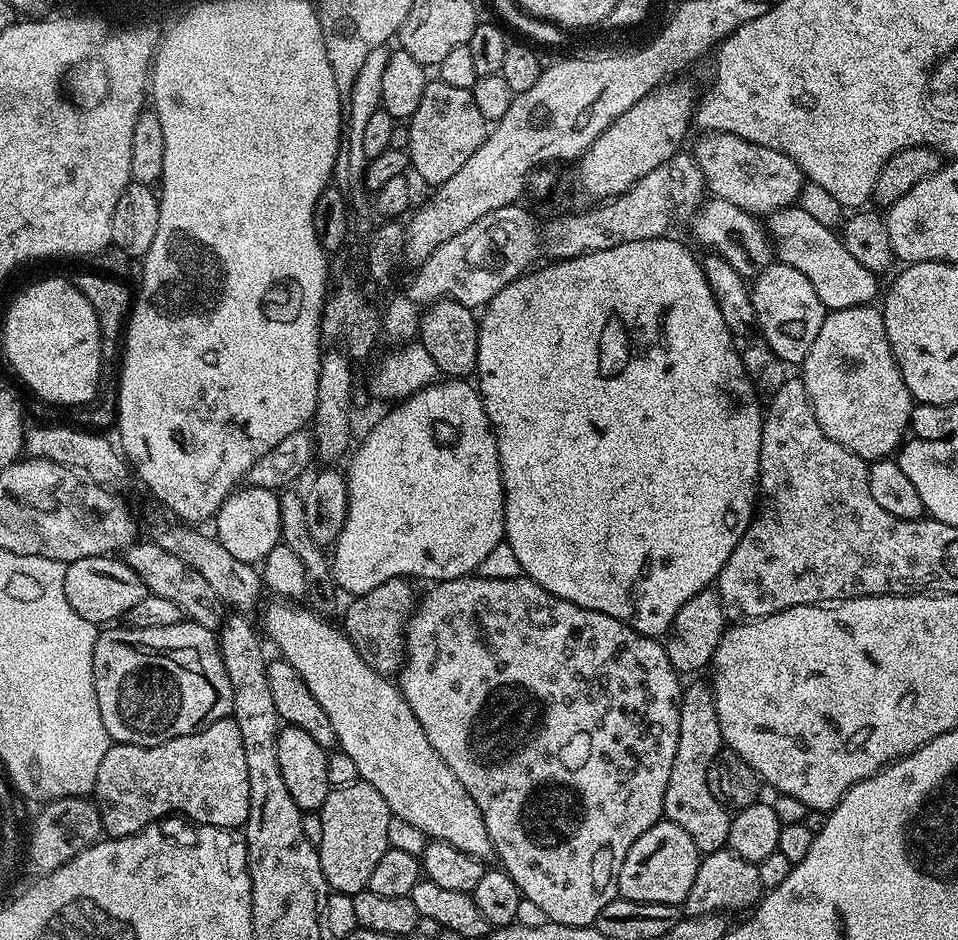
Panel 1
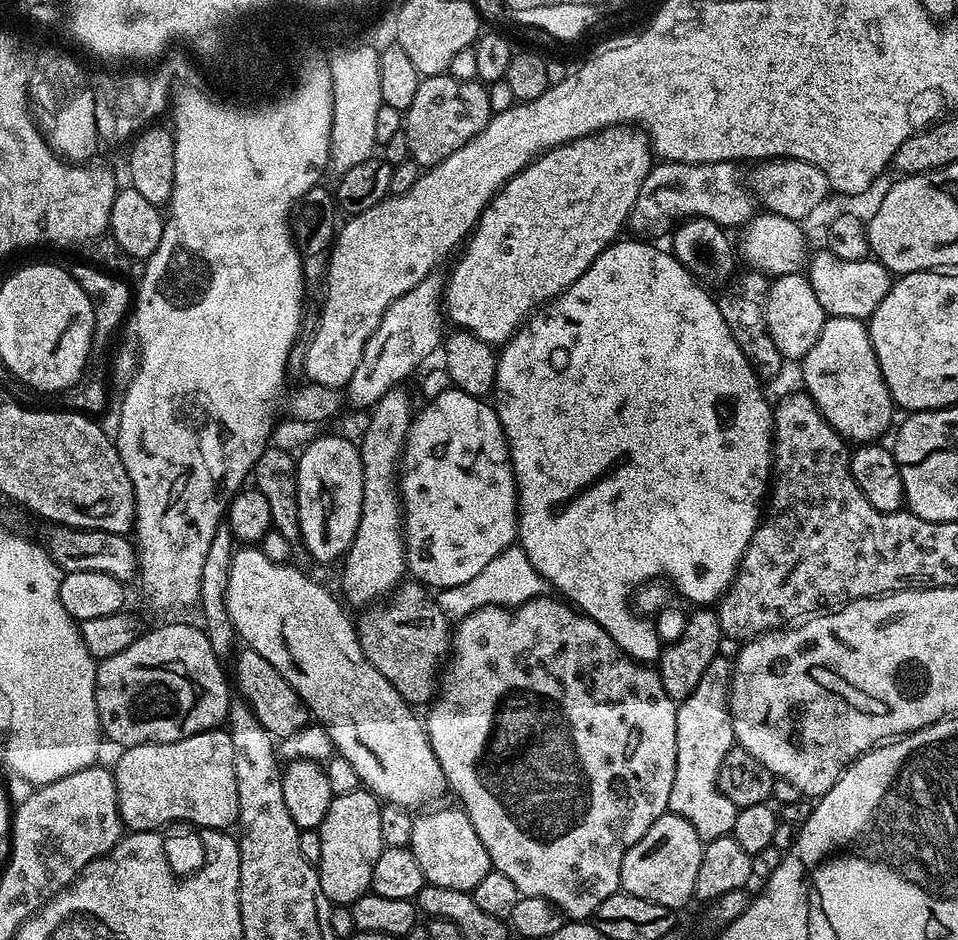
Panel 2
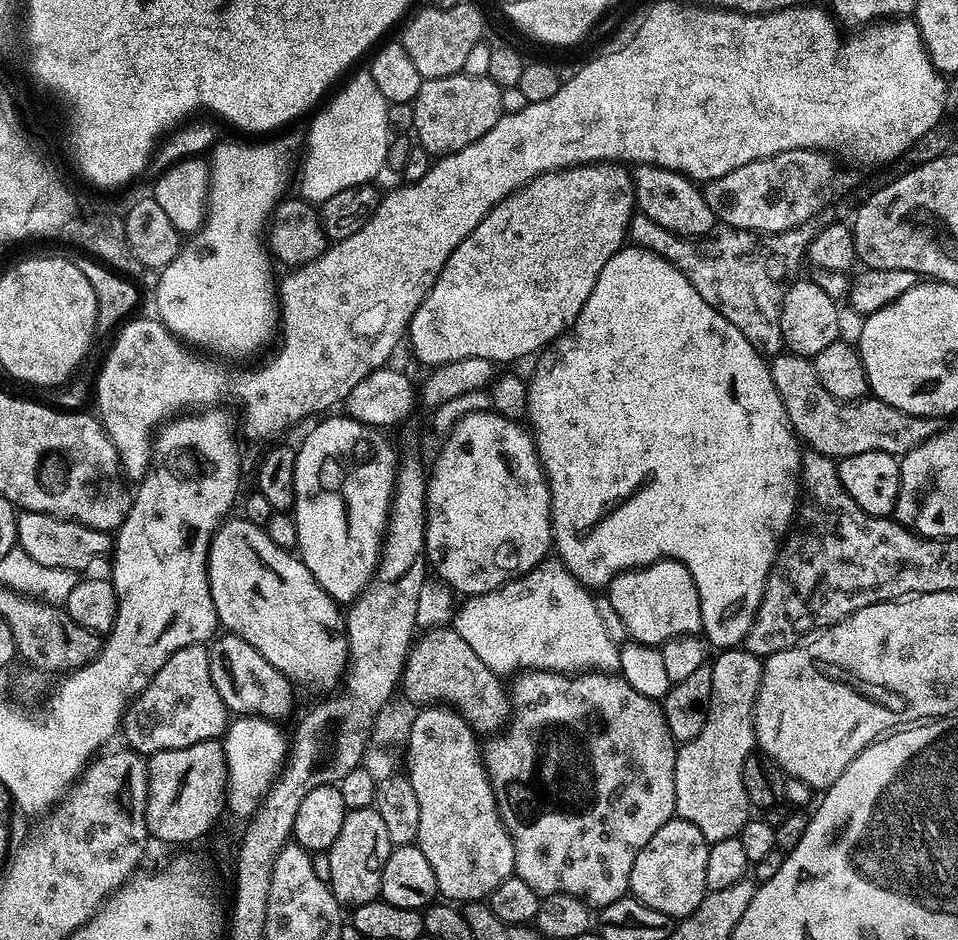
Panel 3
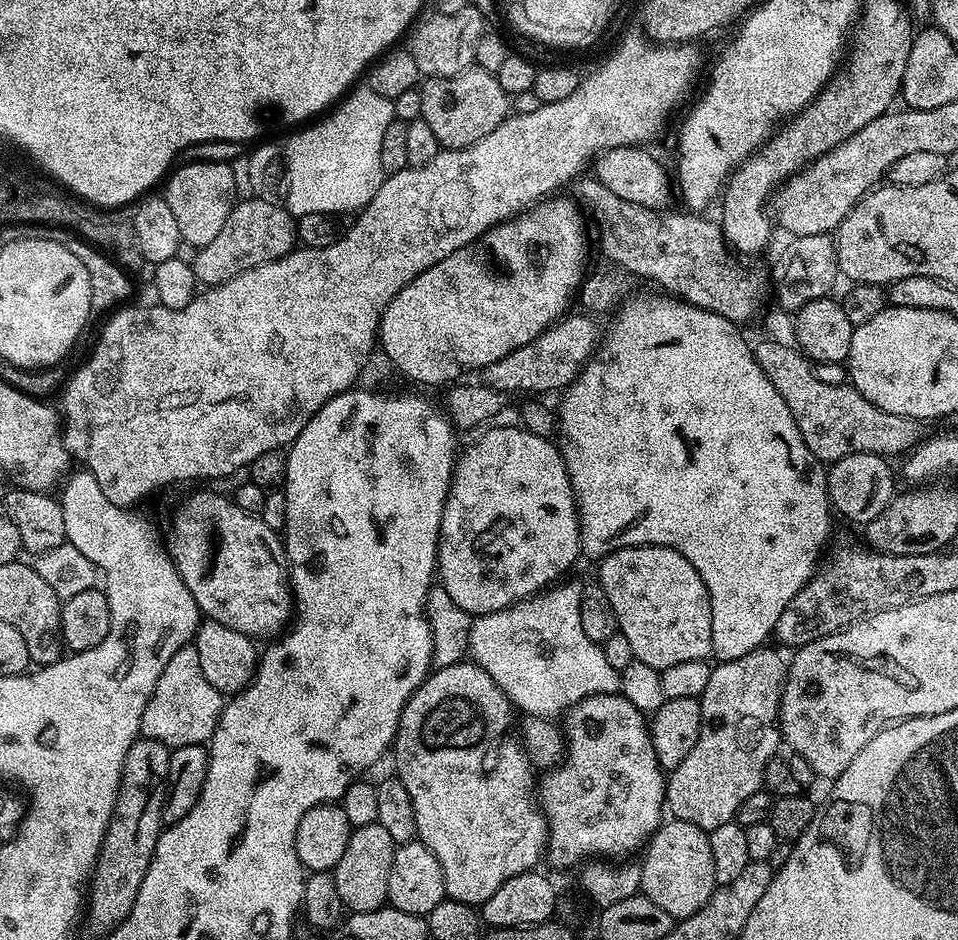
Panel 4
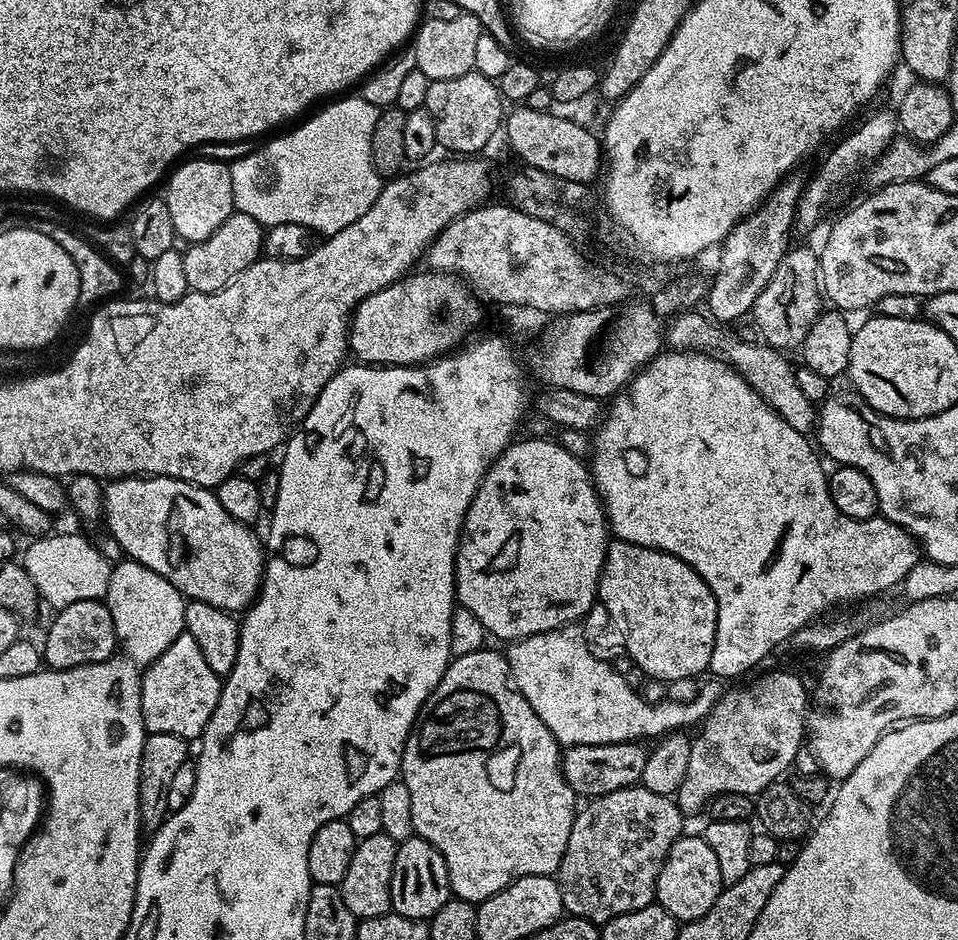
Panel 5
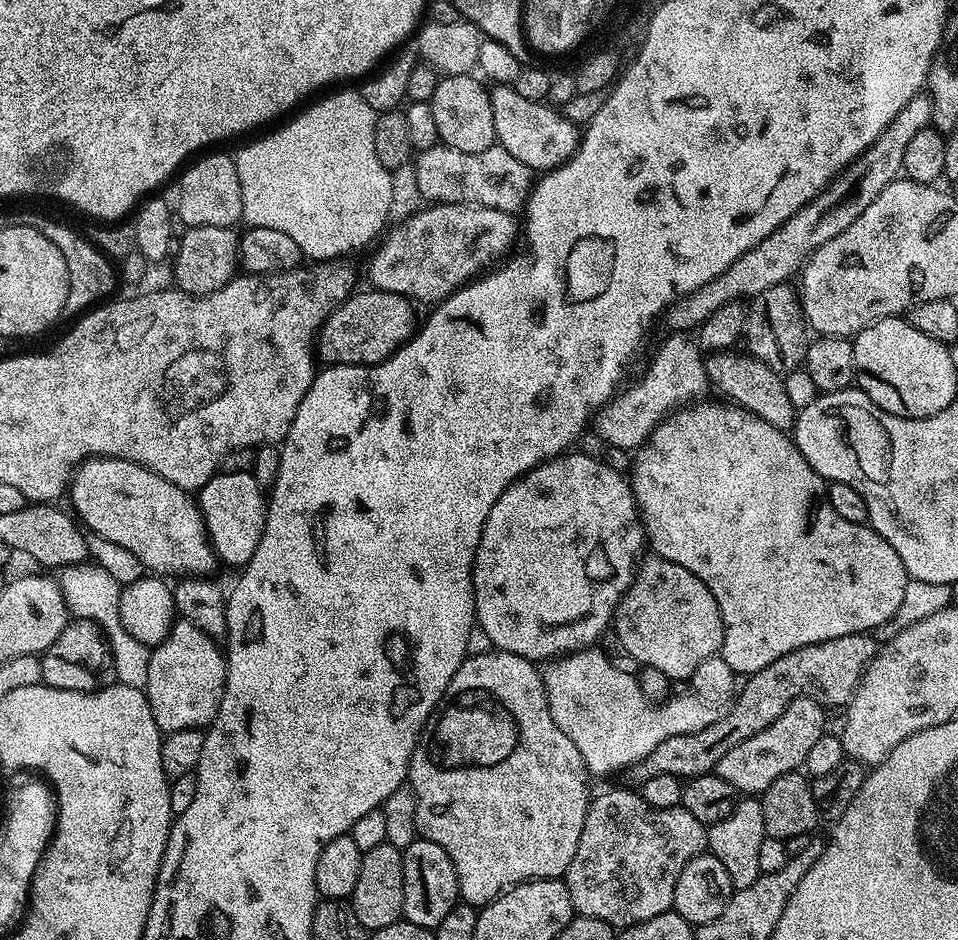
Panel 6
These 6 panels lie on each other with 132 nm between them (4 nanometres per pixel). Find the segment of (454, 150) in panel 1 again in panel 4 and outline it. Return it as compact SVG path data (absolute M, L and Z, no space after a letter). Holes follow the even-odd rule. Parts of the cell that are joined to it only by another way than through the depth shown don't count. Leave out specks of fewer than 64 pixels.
M475 66L459 72L456 76L429 76L419 85L422 98L420 119L430 125L430 130L438 137L441 149L469 148L474 142L486 138L510 114L510 97L498 86L495 75L483 72Z

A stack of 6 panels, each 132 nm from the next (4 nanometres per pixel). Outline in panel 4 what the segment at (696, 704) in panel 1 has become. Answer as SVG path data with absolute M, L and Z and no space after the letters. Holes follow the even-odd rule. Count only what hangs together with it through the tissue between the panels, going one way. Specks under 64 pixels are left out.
M758 647L742 658L721 660L713 667L705 692L698 697L702 722L698 742L666 780L667 811L707 833L735 821L738 806L764 788L766 766L782 748L780 699L786 660L768 647Z

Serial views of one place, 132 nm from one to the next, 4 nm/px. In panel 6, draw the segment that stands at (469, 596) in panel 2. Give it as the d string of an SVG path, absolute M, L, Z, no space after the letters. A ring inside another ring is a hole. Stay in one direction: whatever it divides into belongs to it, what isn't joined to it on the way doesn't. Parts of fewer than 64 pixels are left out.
M589 646L579 652L561 655L545 663L542 668L550 714L554 722L558 722L562 734L566 734L566 738L570 738L574 746L578 746L593 777L602 772L616 772L627 764L636 764L643 756L651 757L660 743L672 733L681 736L687 732L697 732L709 723L710 716L704 713L705 705L696 698L692 698L689 704L674 704L670 700L662 703L663 705L648 704L639 682L626 669L619 668L612 660L607 660L598 649L599 647Z

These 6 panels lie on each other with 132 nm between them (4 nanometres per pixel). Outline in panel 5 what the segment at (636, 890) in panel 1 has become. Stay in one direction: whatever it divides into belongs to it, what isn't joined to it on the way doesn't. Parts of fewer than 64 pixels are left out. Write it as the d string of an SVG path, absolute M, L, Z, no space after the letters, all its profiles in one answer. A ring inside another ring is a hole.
M685 834L674 842L674 846L670 846L670 854L656 883L655 903L665 908L678 922L697 920L710 910L710 906L714 906L724 887L722 874L718 871L718 857L714 850L710 850L703 835Z

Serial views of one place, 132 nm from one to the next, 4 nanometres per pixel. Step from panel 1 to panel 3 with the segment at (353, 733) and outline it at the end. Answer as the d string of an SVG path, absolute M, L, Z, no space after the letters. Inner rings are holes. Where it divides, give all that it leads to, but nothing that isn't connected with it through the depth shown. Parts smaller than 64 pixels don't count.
M243 518L232 519L225 519L221 523L220 527L216 529L216 533L212 535L212 545L208 547L208 585L214 602L217 621L223 627L225 624L228 627L225 629L231 635L241 636L246 642L250 642L250 646L254 646L254 650L258 650L258 654L262 654L262 658L266 658L266 662L270 662L281 674L287 676L289 680L297 685L316 684L318 687L324 688L334 683L339 676L341 679L345 675L346 665L348 664L348 637L346 635L346 622L336 601L330 598L330 594L326 594L326 590L322 590L322 586L318 586L314 574L310 574L310 570L306 570L306 566L300 561L299 555L293 554L289 549L278 546L274 542L270 542L270 534L265 532L261 525L252 524L249 520Z

